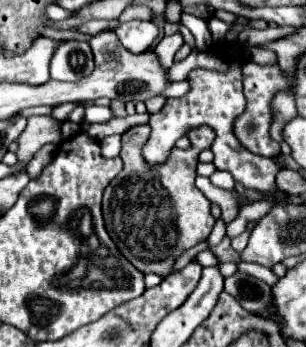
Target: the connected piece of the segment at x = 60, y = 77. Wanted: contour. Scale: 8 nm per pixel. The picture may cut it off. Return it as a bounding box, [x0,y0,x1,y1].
[50,41,94,81]

